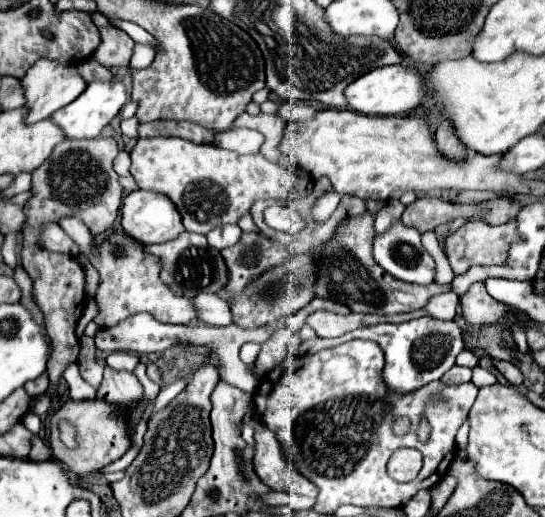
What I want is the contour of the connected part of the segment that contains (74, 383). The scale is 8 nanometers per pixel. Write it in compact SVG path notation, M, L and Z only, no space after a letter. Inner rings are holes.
M76 362L66 366L64 380L68 382L68 390L70 390L72 400L88 400L88 398L96 396L96 388L92 388L88 382L84 382L82 376L78 374L78 364Z

